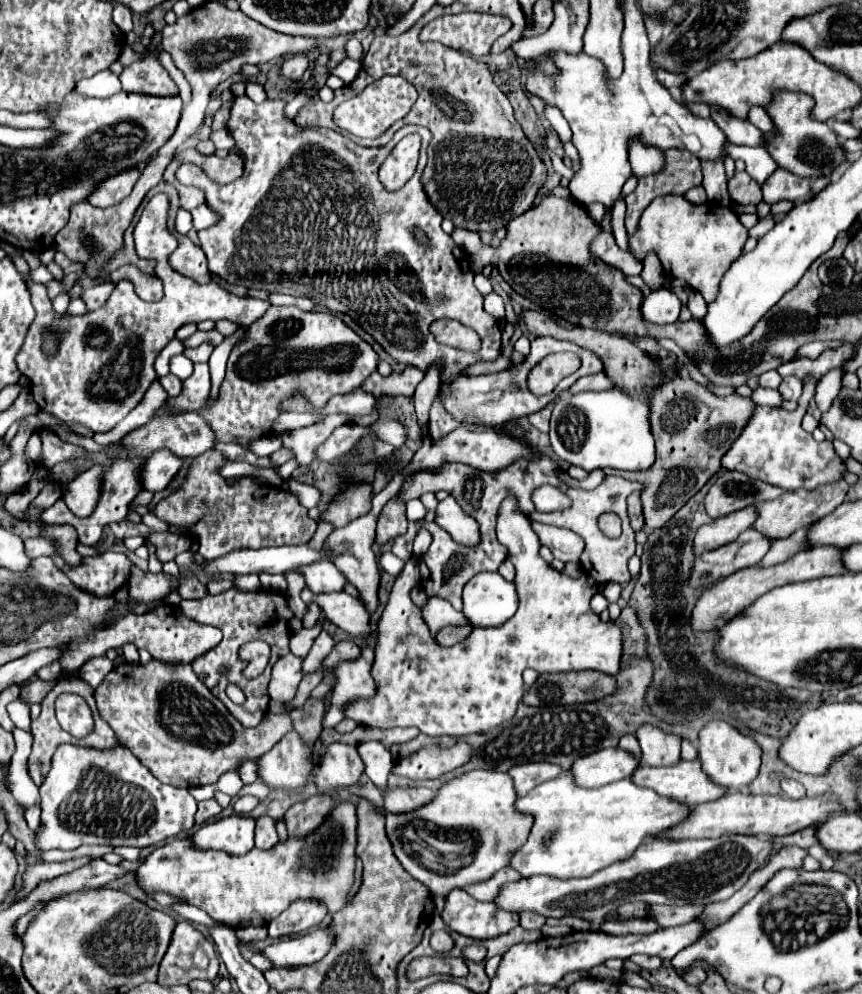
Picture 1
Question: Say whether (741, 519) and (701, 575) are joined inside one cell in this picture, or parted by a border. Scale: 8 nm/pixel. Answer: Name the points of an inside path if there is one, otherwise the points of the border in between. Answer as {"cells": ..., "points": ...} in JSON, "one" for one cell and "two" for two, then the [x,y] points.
{"cells":"two","points":[[697,555],[720,548],[724,544],[729,544],[736,540],[736,538],[739,538],[741,533],[754,527]]}

